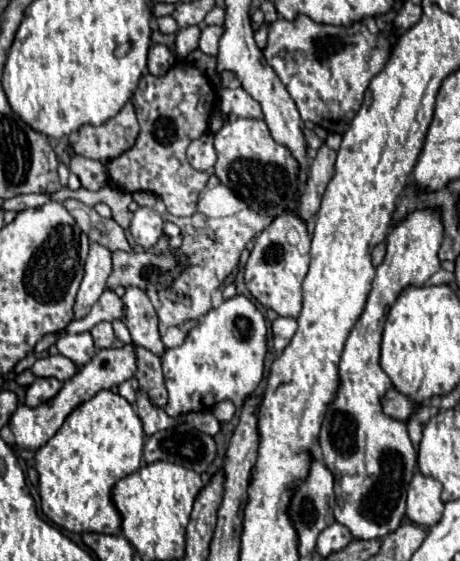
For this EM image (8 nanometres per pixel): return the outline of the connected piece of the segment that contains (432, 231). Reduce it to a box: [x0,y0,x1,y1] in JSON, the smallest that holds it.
[319,210,443,540]

